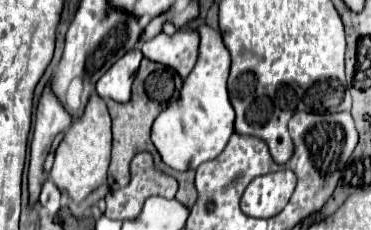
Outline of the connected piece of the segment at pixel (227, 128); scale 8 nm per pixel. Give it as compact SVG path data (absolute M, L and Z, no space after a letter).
M201 26L199 36L201 48L193 72L185 78L179 98L157 116L151 130L151 140L161 154L161 160L177 172L197 170L199 164L215 160L215 156L223 152L227 140L235 132L235 112L227 94L227 76L231 64L229 50L225 48L221 34L209 26Z

